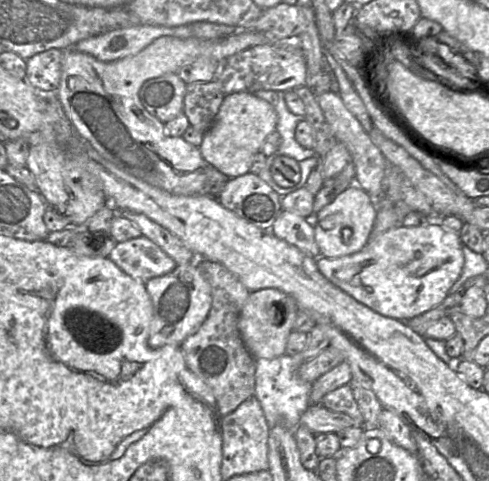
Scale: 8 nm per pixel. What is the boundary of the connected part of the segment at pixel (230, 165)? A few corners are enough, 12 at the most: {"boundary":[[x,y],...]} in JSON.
{"boundary":[[226,95],[200,152],[229,178],[250,172],[277,113]]}

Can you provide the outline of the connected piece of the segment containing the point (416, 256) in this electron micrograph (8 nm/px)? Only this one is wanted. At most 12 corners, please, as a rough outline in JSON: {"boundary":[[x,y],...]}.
{"boundary":[[398,225],[321,274],[407,321],[447,297],[464,267],[459,233]]}

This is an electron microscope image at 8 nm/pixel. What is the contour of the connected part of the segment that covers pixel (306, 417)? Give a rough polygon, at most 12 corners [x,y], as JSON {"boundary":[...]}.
{"boundary":[[310,404],[300,424],[314,434],[356,426],[345,413]]}

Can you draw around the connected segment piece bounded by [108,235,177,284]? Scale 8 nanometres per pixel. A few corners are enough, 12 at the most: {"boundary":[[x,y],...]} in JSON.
{"boundary":[[143,235],[116,242],[108,258],[143,284],[177,266]]}

